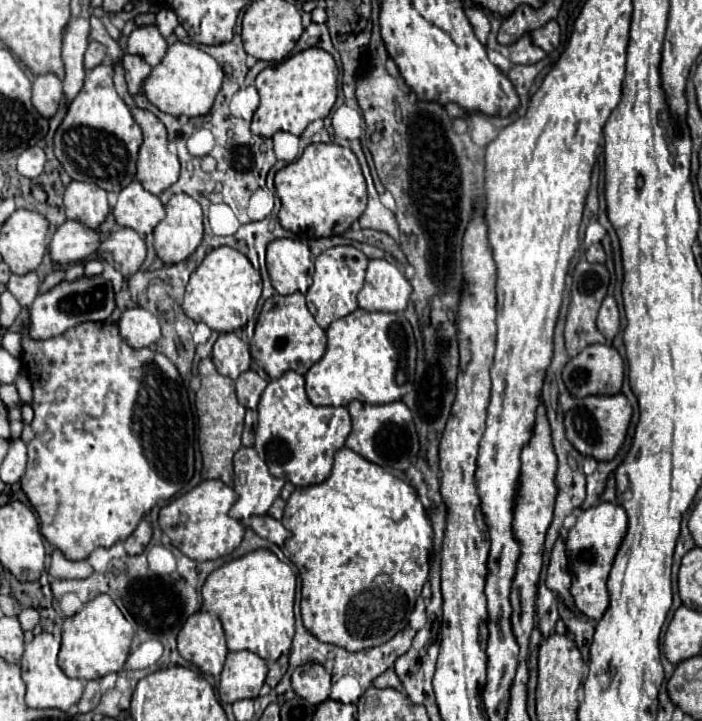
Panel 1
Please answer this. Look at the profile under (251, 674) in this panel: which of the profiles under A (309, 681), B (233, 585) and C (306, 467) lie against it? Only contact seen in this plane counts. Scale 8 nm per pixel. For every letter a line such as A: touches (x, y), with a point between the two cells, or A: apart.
A: apart
B: touches (250, 651)
C: apart

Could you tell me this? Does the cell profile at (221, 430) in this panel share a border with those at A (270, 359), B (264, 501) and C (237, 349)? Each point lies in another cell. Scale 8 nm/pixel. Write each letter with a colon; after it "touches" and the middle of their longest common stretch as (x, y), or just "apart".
A: apart
B: touches (233, 465)
C: touches (218, 370)

